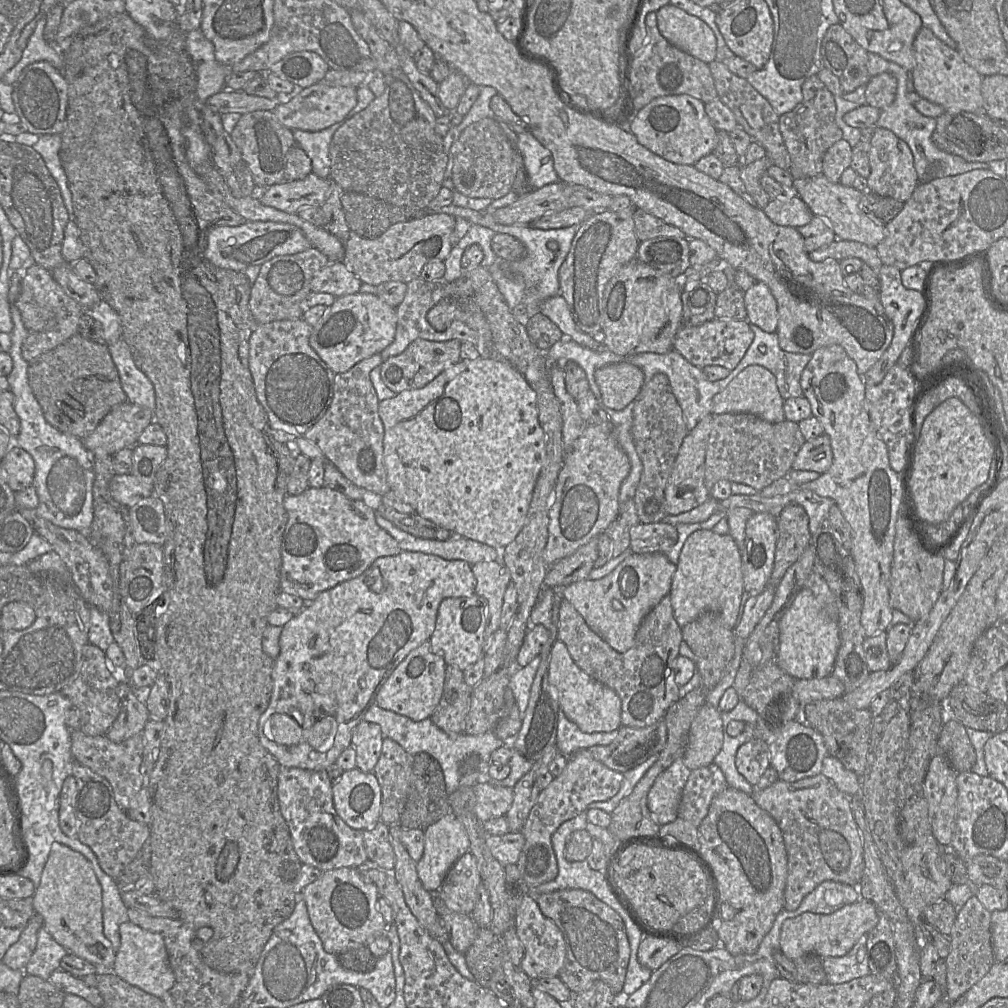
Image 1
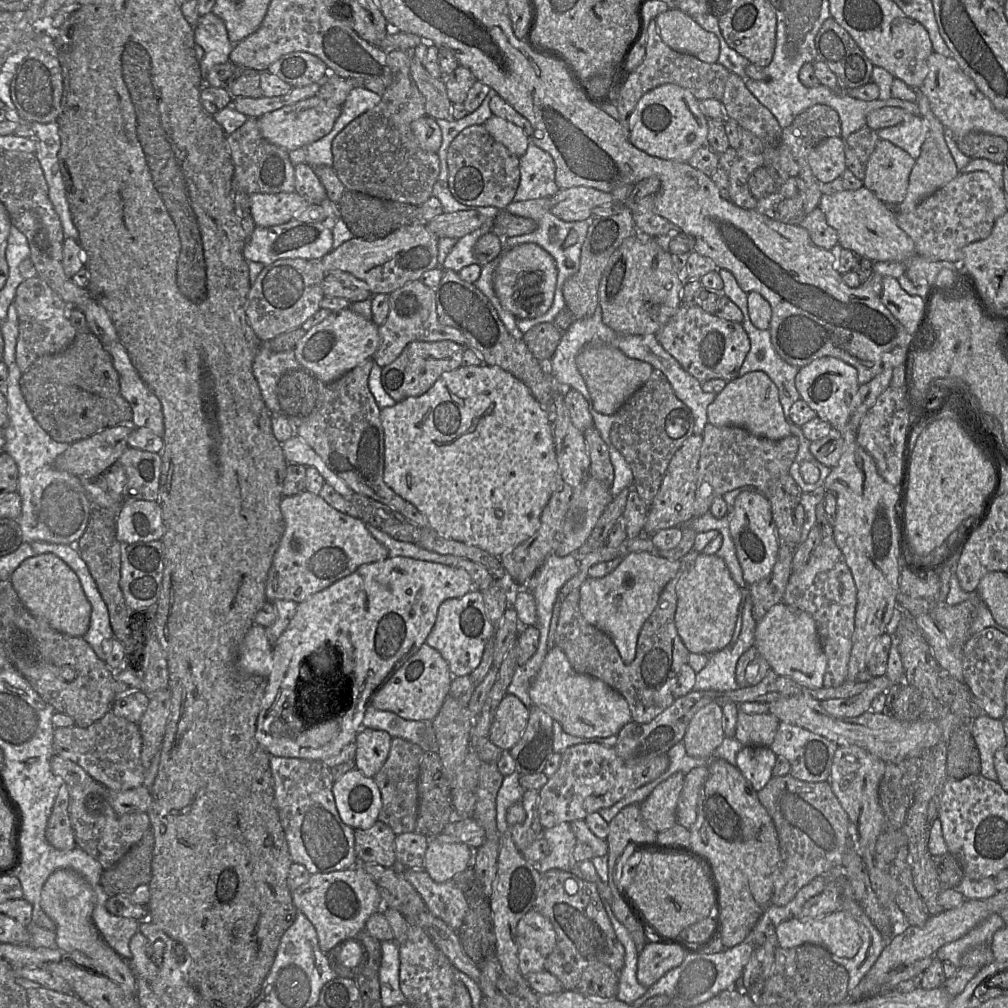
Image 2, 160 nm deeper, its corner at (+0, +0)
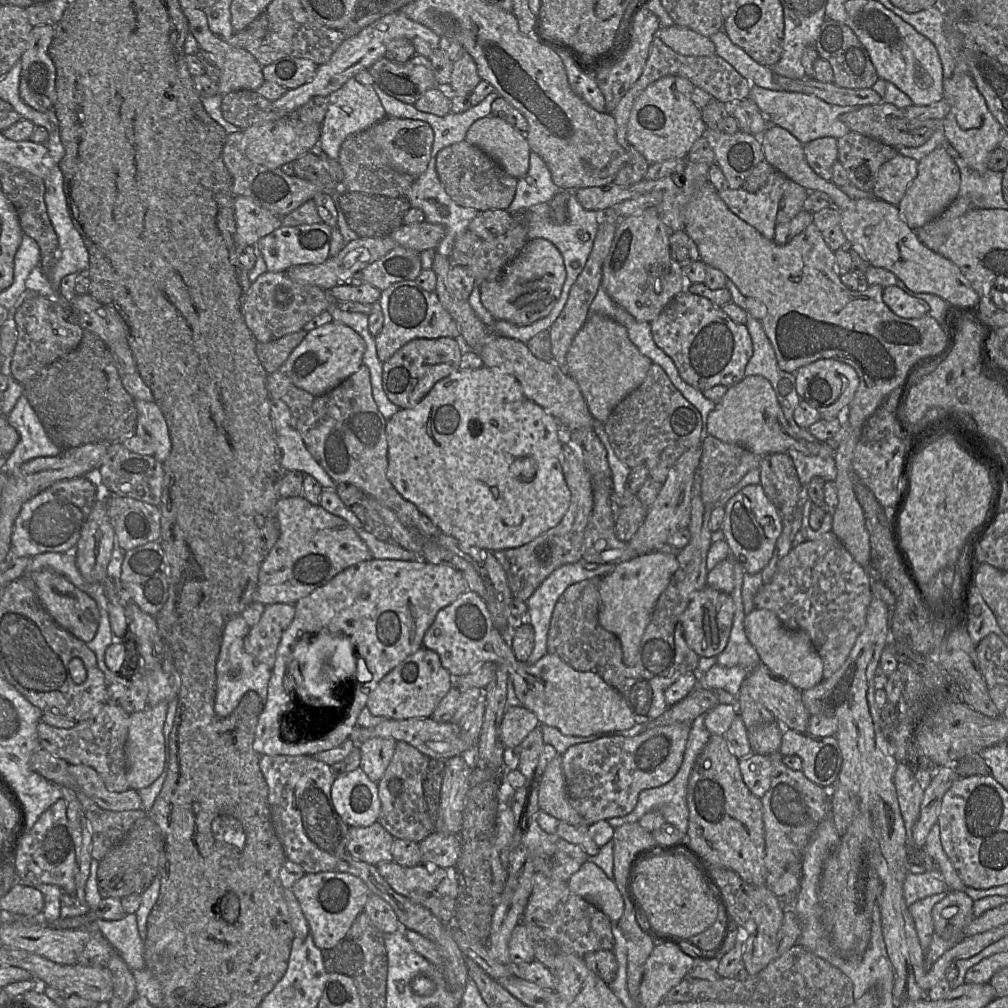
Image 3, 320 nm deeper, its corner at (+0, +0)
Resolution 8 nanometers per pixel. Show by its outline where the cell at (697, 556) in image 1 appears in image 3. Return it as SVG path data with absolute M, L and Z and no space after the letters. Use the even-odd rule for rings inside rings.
M705 586L693 593L688 606L681 615L684 639L699 657L718 656L726 647L735 612L731 594Z

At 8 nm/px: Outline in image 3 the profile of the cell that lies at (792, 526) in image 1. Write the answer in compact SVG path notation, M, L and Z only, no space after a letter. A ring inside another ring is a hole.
M785 453L763 456L759 465L760 484L783 523L791 520L798 507L802 485L793 460Z

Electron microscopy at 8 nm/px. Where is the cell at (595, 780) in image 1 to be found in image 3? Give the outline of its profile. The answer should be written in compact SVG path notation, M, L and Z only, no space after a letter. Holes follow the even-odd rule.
M692 723L648 728L635 737L604 737L571 746L562 755L568 800L587 825L631 813L641 791L668 783L678 772Z

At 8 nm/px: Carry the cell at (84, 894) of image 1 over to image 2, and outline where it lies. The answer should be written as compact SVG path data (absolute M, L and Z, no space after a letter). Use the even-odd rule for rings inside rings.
M58 869L46 880L41 891L41 909L56 925L57 948L62 952L79 951L90 958L96 972L118 984L125 992L137 995L136 976L128 962L102 938L93 921L96 894L91 885L72 869Z

